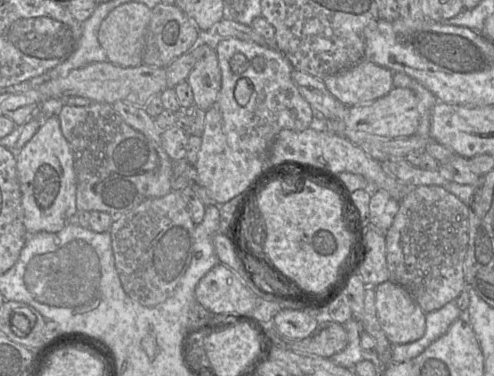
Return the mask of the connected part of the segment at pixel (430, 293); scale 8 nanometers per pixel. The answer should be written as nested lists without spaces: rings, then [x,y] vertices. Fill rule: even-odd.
[[[442,186],[408,188],[392,225],[385,232],[389,280],[405,288],[423,312],[429,313],[456,300],[467,287],[464,261],[470,209]]]

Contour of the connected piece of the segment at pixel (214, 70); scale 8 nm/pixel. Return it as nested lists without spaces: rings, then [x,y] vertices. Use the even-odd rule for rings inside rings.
[[[209,42],[209,48],[190,71],[186,81],[193,92],[194,104],[207,111],[218,97],[222,81],[213,42]]]

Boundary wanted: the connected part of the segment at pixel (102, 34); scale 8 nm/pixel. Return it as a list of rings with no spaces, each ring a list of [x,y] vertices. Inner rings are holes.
[[[139,2],[123,3],[103,19],[98,30],[98,42],[105,51],[107,61],[121,67],[136,67],[142,64],[146,28],[151,18],[151,9]]]

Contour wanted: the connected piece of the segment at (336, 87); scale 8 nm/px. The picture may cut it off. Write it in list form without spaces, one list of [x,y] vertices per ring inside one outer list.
[[[362,59],[355,65],[323,80],[328,91],[341,103],[365,106],[386,96],[393,88],[390,69]]]

